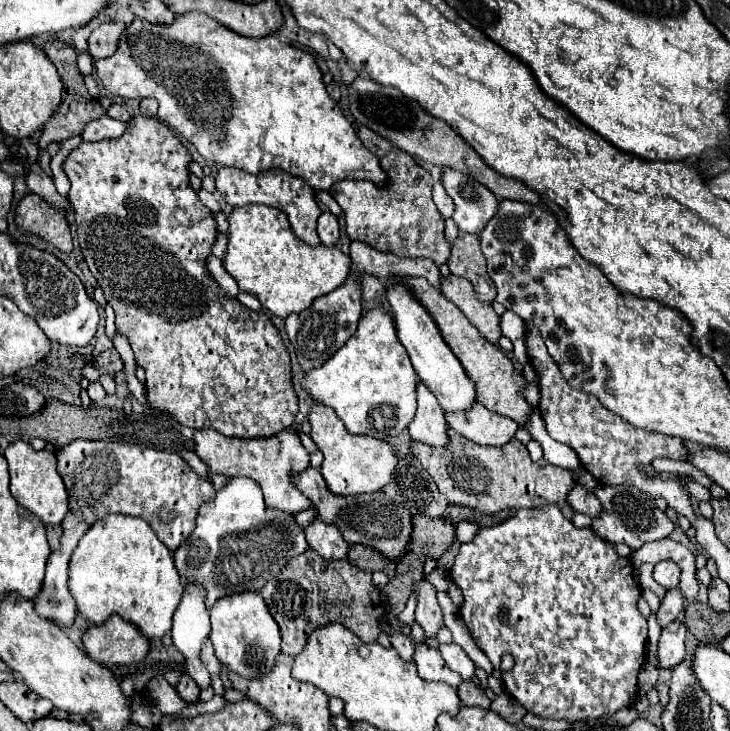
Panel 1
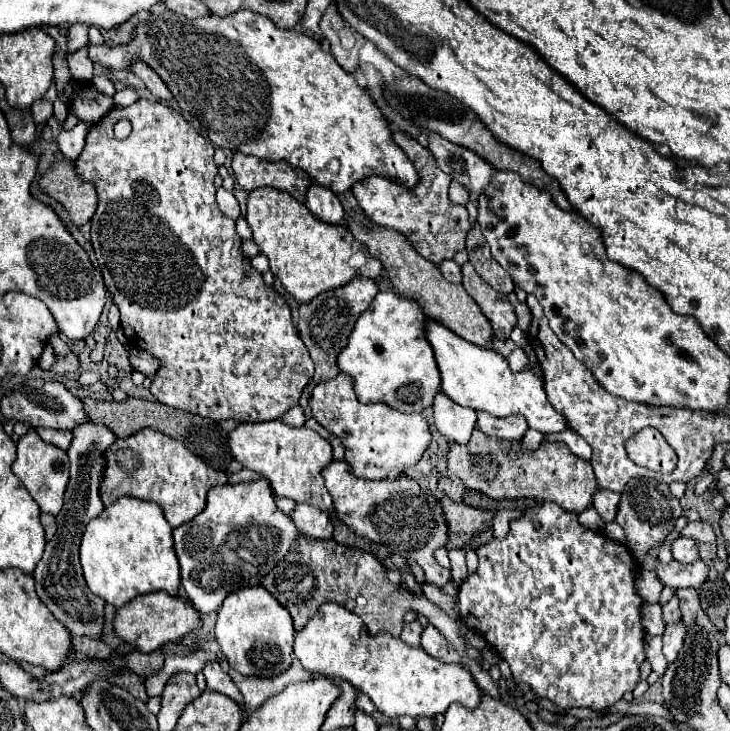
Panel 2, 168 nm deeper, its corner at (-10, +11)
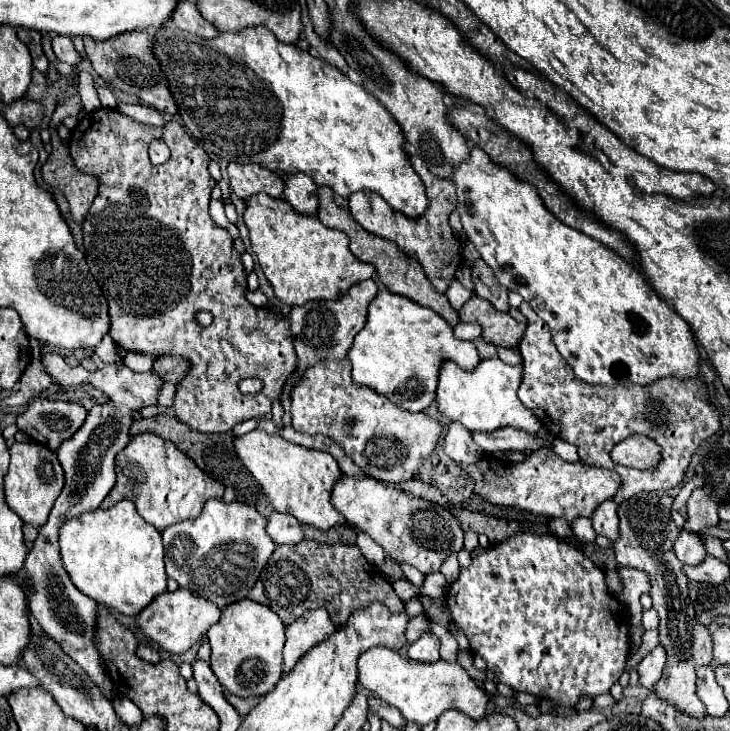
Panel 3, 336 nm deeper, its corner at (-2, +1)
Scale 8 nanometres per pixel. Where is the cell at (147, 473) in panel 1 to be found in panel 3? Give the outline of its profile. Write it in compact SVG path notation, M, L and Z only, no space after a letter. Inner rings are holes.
M139 435L117 453L115 459L117 483L101 503L103 509L127 499L137 505L139 515L151 523L155 529L163 531L165 527L177 525L187 519L197 519L203 511L203 505L211 497L223 497L223 485L191 463L183 451L179 451L171 441L159 435Z

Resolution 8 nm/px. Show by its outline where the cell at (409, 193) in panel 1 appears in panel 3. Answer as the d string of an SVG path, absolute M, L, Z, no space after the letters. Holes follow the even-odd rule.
M409 155L409 163L413 167L413 171L421 177L421 181L427 187L427 211L421 217L409 219L405 213L395 211L379 193L369 193L369 191L357 191L349 197L349 209L351 215L355 217L355 221L359 221L359 225L367 231L371 231L373 235L379 235L383 239L395 241L399 245L399 249L409 255L411 259L415 259L427 279L431 281L433 287L437 287L437 291L445 291L451 283L451 279L455 277L455 269L459 265L459 241L453 235L453 229L449 225L449 213L455 207L457 195L455 195L455 187L447 181L447 179L437 179L435 175L431 175L423 163L421 157L417 155Z

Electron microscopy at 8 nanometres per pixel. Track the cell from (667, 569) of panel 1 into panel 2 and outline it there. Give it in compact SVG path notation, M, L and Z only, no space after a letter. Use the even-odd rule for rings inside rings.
M679 537L673 543L673 559L681 561L681 563L691 563L699 559L699 545L695 539L691 537Z

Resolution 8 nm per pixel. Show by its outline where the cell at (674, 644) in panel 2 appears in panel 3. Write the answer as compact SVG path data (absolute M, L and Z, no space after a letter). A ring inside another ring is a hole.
M655 647L649 655L645 655L645 659L637 665L637 671L639 671L639 681L641 681L641 687L653 687L657 683L657 679L661 677L661 671L663 671L663 665L667 661L667 653L665 653L665 647Z

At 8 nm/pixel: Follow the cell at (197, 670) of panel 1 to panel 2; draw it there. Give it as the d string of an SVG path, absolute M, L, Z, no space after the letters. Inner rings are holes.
M211 661L203 667L203 675L207 679L207 687L211 691L217 691L217 693L223 693L231 699L235 699L241 707L243 707L243 695L239 693L239 689L235 689L235 683L231 681L231 677L227 673L223 673L221 665L217 661Z

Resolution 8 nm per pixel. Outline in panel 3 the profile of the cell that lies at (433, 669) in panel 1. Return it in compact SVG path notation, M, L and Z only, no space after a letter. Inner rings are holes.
M423 633L407 651L407 657L421 663L437 663L439 657L439 639L433 633Z

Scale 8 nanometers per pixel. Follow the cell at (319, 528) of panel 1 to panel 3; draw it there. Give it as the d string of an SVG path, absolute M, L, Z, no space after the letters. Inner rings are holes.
M273 511L267 521L267 533L277 545L297 545L305 539L303 525L291 513Z

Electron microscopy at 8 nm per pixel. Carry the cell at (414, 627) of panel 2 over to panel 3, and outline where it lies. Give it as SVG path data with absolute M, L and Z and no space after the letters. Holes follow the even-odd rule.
M417 615L413 619L409 619L409 625L407 625L407 631L405 631L405 639L407 639L407 645L415 643L423 633L429 631L429 623L425 619L425 615Z

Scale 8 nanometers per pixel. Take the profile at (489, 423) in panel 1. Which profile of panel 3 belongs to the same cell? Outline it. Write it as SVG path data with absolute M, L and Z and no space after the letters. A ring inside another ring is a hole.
M501 427L489 433L473 433L473 441L487 453L497 453L497 451L523 451L531 453L543 445L551 447L553 435L547 435L543 441L535 439L531 433L513 429L513 427Z

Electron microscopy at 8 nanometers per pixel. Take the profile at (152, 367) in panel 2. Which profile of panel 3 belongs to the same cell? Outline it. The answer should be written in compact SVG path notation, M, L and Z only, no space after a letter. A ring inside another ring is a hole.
M159 357L159 361L155 361L153 365L153 375L159 375L159 379L163 379L165 383L175 383L183 377L183 373L187 371L187 361L183 357Z

